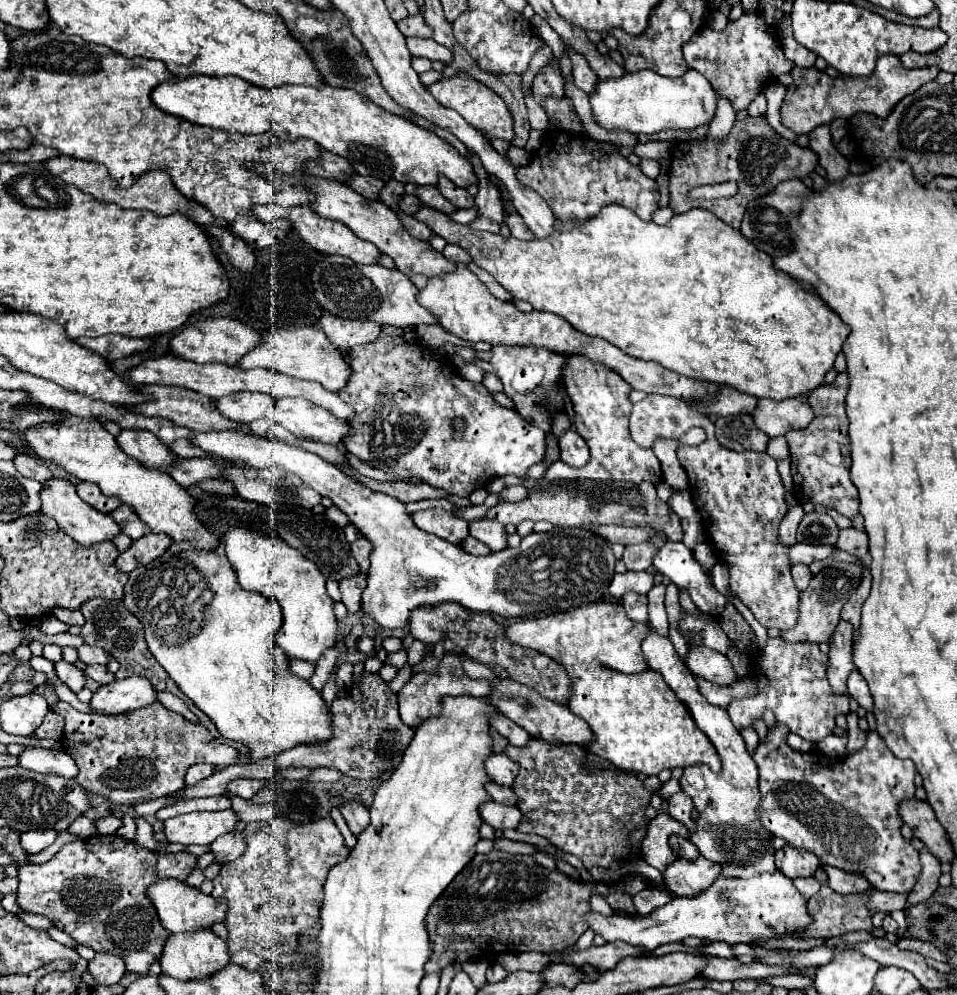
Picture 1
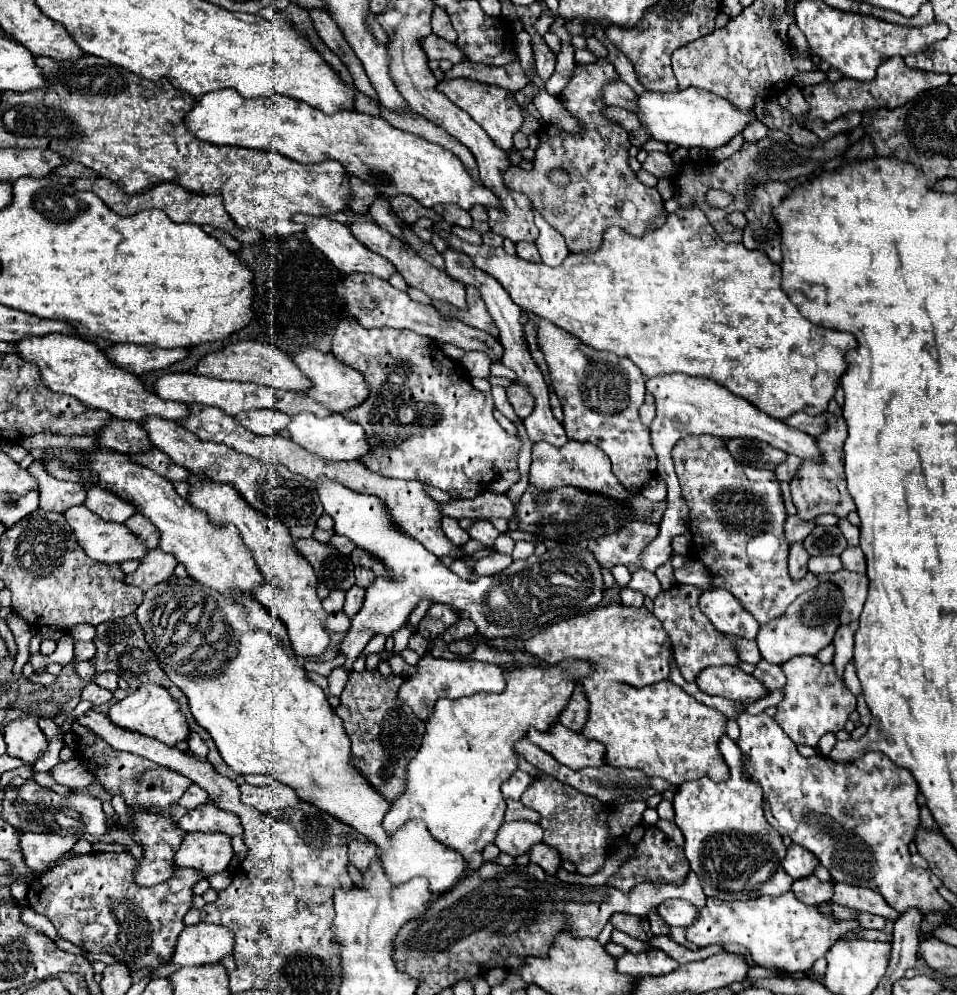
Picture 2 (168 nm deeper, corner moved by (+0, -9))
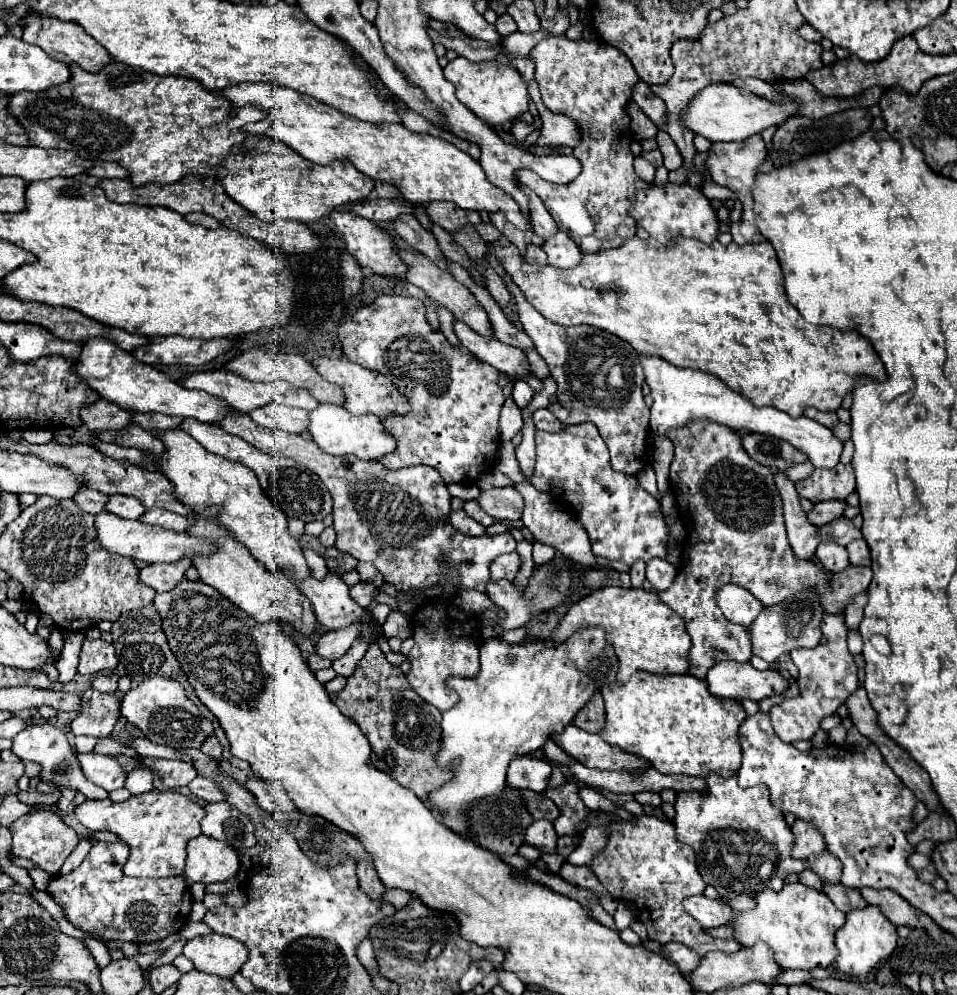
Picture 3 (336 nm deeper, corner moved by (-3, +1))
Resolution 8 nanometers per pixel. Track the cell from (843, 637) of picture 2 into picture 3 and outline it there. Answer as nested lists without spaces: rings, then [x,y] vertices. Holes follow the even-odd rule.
[[[867,593],[863,595],[857,595],[845,609],[845,623],[847,623],[847,629],[853,631],[859,627],[861,619],[863,619],[863,607],[867,605]]]

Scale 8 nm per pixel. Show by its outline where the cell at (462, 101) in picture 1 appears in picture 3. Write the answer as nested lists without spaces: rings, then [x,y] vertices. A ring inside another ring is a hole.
[[[457,57],[449,61],[449,65],[443,71],[445,71],[445,79],[455,85],[457,99],[495,129],[503,127],[515,117],[521,117],[527,111],[527,103],[529,103],[527,87],[521,75],[517,73],[517,69],[513,67],[505,67],[495,61],[473,63],[473,61],[465,61],[463,57]]]

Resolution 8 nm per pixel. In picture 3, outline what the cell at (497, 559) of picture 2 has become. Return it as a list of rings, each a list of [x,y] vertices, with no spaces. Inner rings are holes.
[[[517,553],[499,555],[491,563],[491,579],[515,579],[519,565],[521,565],[521,559]]]

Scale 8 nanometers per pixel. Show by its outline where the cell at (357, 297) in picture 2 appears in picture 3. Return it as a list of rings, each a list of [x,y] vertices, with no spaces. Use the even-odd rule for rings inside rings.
[[[459,319],[453,321],[453,329],[459,341],[463,343],[463,347],[467,347],[479,361],[493,365],[495,369],[511,375],[513,379],[515,375],[529,373],[529,361],[519,347],[501,343],[495,337],[481,337],[473,329],[469,329],[469,325],[461,323]]]

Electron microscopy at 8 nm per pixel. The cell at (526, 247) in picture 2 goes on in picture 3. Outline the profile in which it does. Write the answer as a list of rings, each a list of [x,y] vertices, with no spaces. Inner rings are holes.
[[[529,245],[525,251],[525,261],[527,263],[537,263],[537,265],[547,265],[547,255],[541,247],[537,245]]]

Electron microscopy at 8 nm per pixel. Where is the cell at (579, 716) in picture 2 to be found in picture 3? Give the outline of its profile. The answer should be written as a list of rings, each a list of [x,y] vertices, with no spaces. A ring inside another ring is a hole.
[[[595,691],[595,695],[587,701],[587,705],[583,705],[579,709],[577,717],[573,719],[573,725],[579,729],[585,729],[589,733],[599,733],[601,725],[603,725],[603,717],[605,717],[603,699],[601,699],[601,693]]]

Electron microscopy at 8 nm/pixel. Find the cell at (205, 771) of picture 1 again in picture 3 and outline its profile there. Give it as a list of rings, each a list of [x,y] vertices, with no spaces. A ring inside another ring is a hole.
[[[195,777],[195,779],[187,785],[187,789],[189,789],[195,797],[199,797],[199,799],[203,799],[203,801],[221,801],[221,799],[225,799],[225,795],[217,789],[217,785],[215,785],[211,779],[205,779],[205,777]]]

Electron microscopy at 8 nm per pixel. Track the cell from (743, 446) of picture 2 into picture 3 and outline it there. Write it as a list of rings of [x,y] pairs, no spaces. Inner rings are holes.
[[[747,433],[741,439],[741,443],[743,443],[743,449],[749,453],[749,457],[753,457],[761,465],[767,465],[775,471],[785,471],[787,467],[791,467],[795,463],[807,461],[805,453],[795,449],[787,441],[773,439],[773,437],[761,435],[761,433]]]

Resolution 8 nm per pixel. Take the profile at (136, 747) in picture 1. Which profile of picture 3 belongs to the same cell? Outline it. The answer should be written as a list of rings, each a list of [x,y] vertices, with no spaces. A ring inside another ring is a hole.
[[[133,755],[133,761],[135,761],[135,767],[145,767],[151,773],[157,773],[163,787],[167,787],[167,789],[183,787],[197,777],[197,771],[193,769],[193,765],[185,763],[185,761],[141,757],[141,755]]]

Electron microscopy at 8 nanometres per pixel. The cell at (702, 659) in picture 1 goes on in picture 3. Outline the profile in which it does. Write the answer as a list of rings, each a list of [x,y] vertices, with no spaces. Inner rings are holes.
[[[719,661],[707,673],[709,691],[717,697],[751,699],[761,701],[771,695],[781,695],[787,689],[787,681],[779,671],[759,671],[751,663]]]

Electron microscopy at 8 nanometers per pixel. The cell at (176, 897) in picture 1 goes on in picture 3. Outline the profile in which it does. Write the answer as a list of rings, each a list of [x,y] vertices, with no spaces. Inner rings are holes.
[[[211,933],[189,939],[183,947],[183,955],[191,959],[199,971],[231,979],[247,961],[249,951],[233,937]]]

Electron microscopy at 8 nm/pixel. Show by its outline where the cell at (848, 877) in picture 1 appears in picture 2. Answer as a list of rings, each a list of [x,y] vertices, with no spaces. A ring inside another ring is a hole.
[[[834,883],[834,903],[856,909],[856,911],[866,911],[872,915],[880,915],[888,921],[896,921],[900,917],[898,911],[894,911],[880,893],[864,887],[852,887],[846,883]]]

